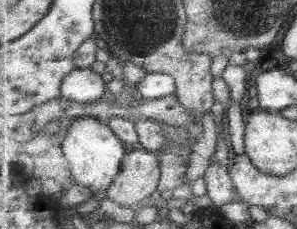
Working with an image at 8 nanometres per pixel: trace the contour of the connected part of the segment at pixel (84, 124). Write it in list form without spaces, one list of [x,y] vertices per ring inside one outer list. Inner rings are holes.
[[[84,116],[70,120],[64,131],[62,152],[70,165],[73,178],[83,186],[92,188],[93,191],[106,192],[123,166],[124,156],[129,150],[126,143],[112,131],[108,119],[104,117]]]

